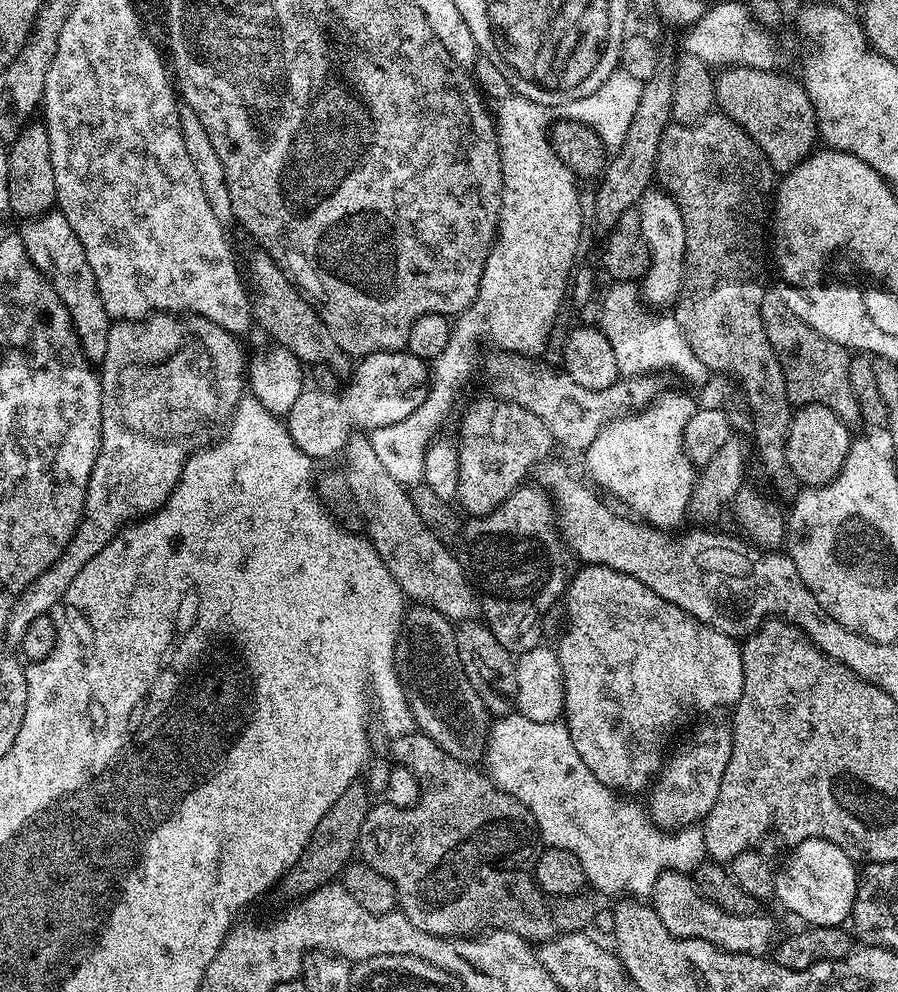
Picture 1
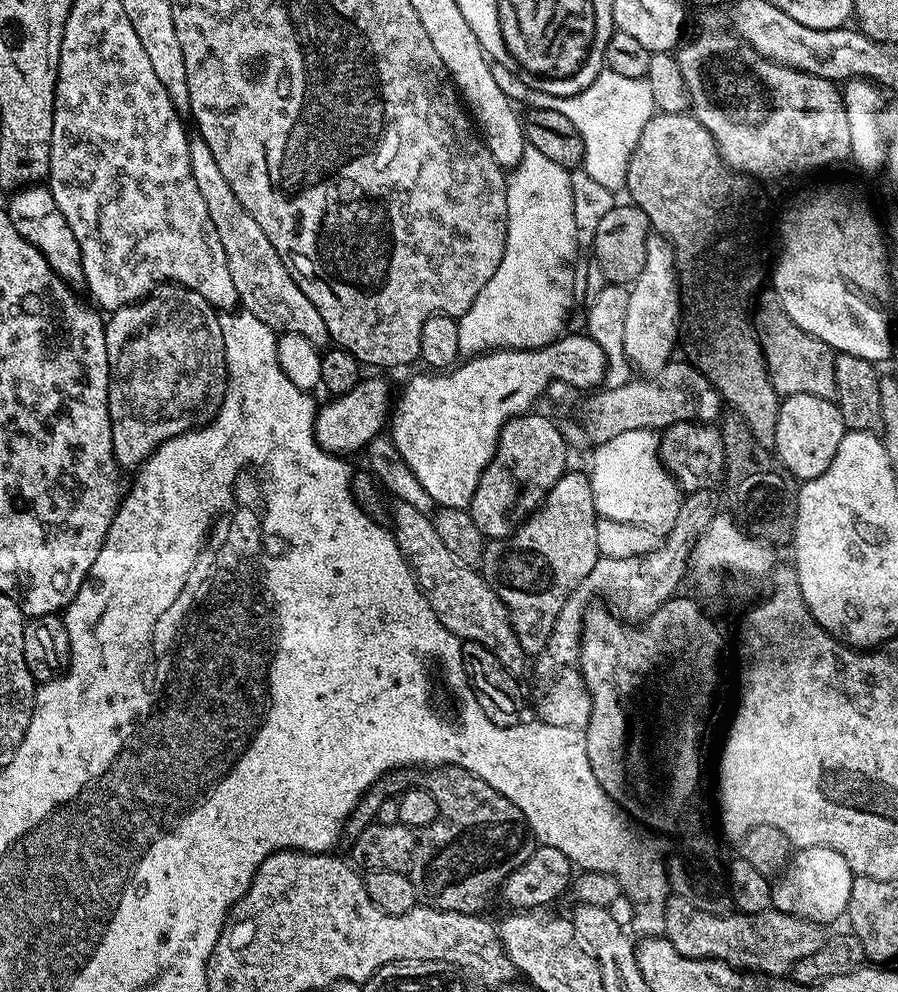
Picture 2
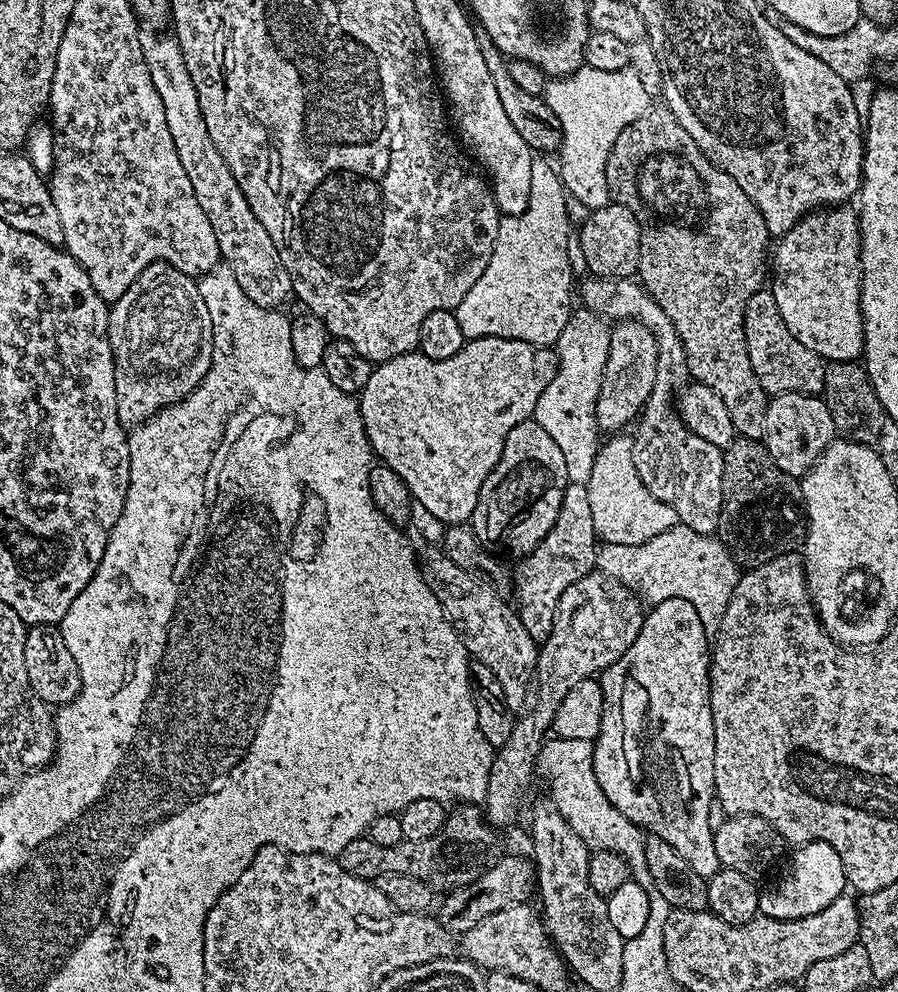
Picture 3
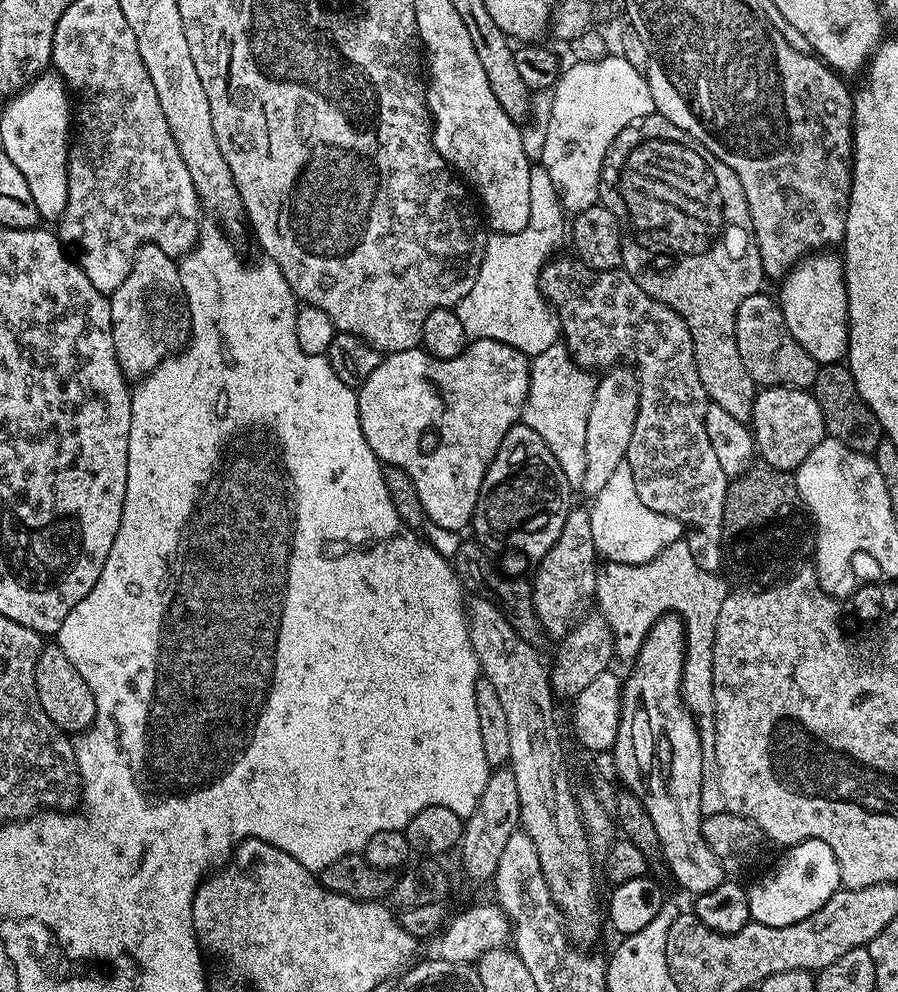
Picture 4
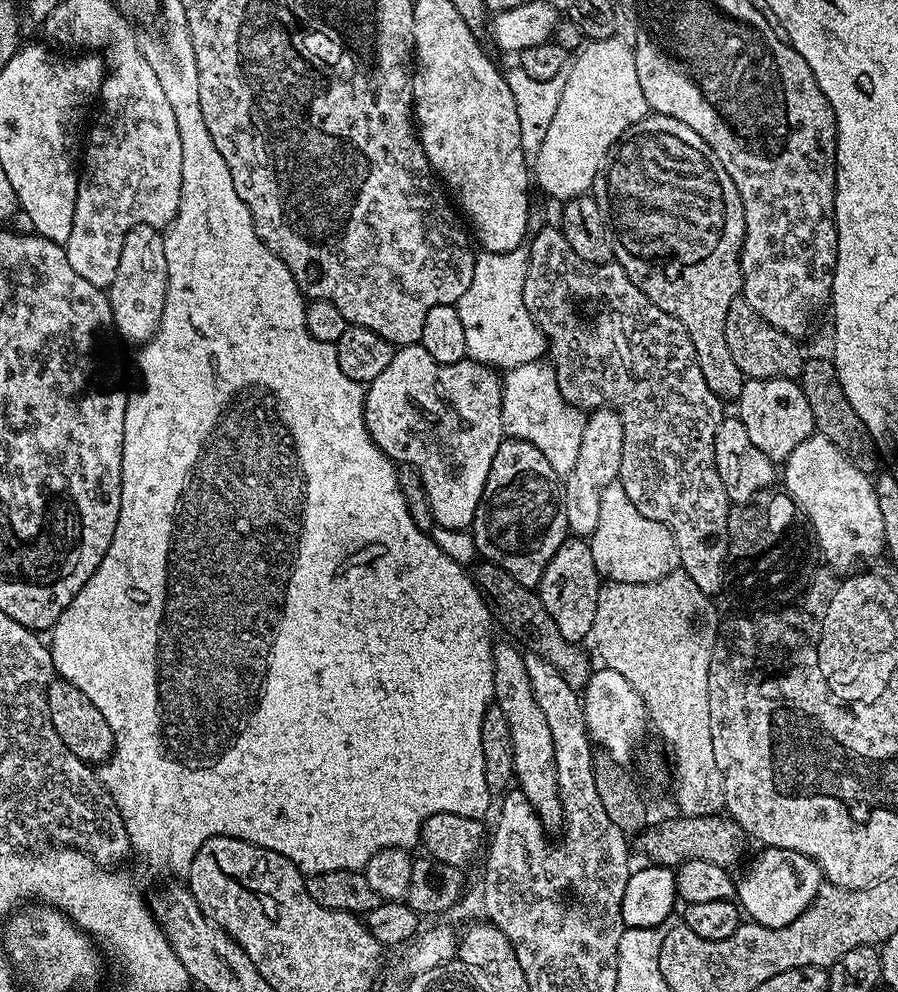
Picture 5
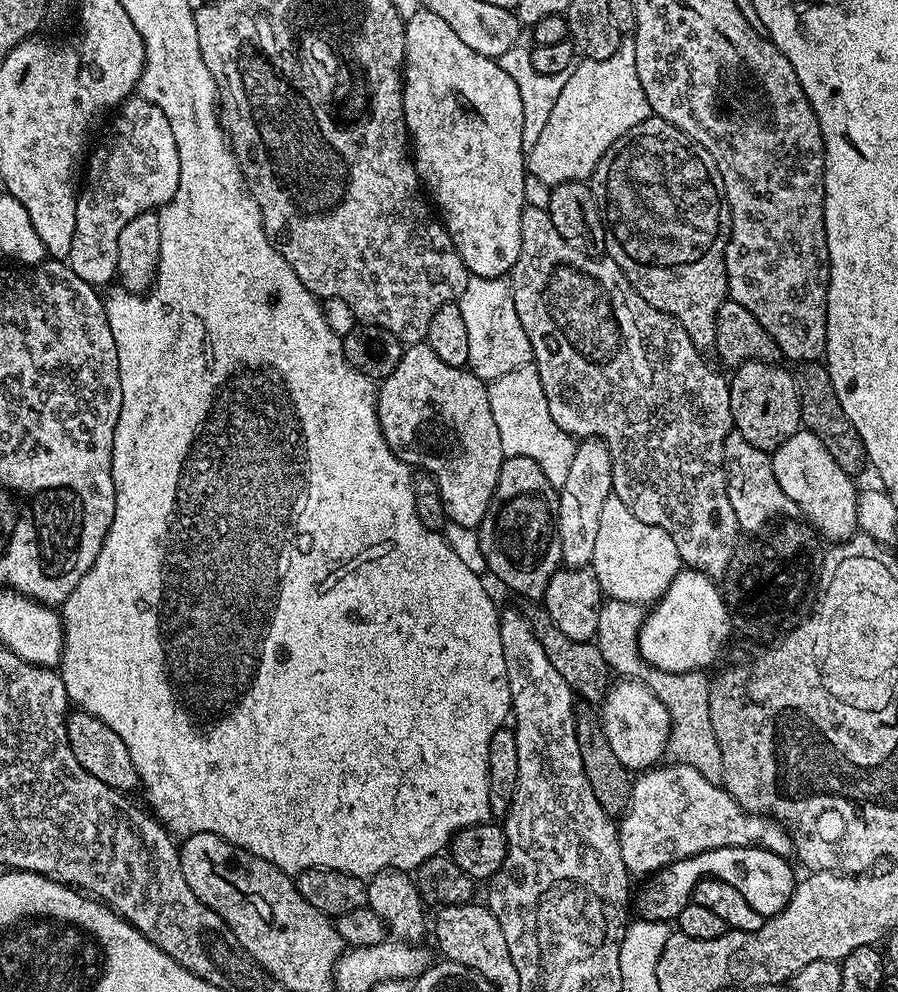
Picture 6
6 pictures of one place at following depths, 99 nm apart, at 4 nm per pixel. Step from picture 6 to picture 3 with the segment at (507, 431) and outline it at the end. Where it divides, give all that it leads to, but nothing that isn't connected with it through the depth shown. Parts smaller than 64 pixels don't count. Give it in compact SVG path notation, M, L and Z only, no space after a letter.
M586 307L573 311L554 345L557 362L554 378L536 403L534 419L561 448L569 484L588 483L602 443L602 433L596 425L596 403L604 381L609 335L609 325L596 312Z

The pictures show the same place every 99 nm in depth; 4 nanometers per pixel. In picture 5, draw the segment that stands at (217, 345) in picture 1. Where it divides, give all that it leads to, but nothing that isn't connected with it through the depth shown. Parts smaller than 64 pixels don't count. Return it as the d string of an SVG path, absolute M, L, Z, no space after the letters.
M139 224L126 234L122 242L122 258L118 258L118 270L114 282L108 285L106 295L112 307L112 323L133 346L145 344L158 330L162 322L162 310L166 306L168 271L164 253L164 237L161 229Z

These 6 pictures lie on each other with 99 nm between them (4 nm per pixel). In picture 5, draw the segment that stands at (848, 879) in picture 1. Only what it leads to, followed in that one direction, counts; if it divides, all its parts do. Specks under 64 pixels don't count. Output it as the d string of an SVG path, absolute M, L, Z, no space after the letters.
M765 847L763 851L749 866L748 873L741 880L739 877L735 899L751 923L781 928L794 922L794 918L801 916L811 906L822 886L822 873L806 854L770 847Z

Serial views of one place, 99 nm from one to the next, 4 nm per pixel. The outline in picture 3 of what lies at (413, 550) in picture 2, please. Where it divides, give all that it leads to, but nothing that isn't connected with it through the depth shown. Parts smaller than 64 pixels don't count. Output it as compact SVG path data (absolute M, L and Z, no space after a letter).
M428 546L425 549L424 556L422 552L424 580L430 586L430 590L434 590L438 602L444 607L448 620L464 643L464 649L475 663L486 666L486 670L490 670L490 674L498 678L498 686L502 686L502 699L508 703L508 707L513 710L523 709L529 703L530 693L534 688L538 645L534 638L530 638L530 634L526 634L526 626L522 626L517 609L509 601L508 605L500 597L501 593L491 584L478 582L470 574L466 574L466 570L458 570L458 566L454 566L454 562L450 562L450 558L445 556L439 547Z

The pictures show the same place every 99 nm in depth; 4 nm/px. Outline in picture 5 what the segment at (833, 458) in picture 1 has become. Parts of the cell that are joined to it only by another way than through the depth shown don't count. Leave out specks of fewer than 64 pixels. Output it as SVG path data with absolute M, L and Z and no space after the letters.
M745 379L738 407L738 419L742 426L746 426L750 442L754 442L754 446L758 446L758 450L762 450L762 454L766 454L766 458L773 462L788 460L790 454L794 454L794 450L816 432L814 414L810 414L810 402L806 402L806 394L802 394L796 380Z

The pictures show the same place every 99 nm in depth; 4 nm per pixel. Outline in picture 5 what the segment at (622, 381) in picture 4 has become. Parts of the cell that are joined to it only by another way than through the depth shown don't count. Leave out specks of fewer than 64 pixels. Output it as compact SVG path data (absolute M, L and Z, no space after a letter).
M605 406L587 413L582 430L582 446L574 461L574 470L569 472L564 485L566 522L571 535L591 538L598 526L598 510L602 507L602 490L617 483L622 462L622 418L613 409Z

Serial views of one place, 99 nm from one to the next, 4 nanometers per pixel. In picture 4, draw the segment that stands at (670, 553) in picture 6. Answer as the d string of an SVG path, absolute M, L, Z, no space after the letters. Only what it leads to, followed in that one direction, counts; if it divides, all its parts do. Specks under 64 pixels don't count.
M625 462L614 470L606 486L602 486L591 501L590 530L594 534L597 553L605 561L642 564L650 562L671 543L680 540L685 535L686 526L678 522L678 518L658 514L658 510L650 510L650 506L643 504L642 498L638 498L638 490L634 490L634 474L630 474L630 466Z

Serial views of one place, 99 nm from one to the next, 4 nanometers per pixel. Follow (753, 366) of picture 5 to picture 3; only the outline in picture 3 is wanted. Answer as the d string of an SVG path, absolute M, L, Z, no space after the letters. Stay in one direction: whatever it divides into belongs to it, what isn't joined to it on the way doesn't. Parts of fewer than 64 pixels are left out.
M771 290L756 292L744 303L744 333L750 366L754 366L754 374L758 374L758 382L762 382L762 390L766 390L769 397L787 392L823 393L828 364L814 354L810 346L802 346L802 342L790 334Z

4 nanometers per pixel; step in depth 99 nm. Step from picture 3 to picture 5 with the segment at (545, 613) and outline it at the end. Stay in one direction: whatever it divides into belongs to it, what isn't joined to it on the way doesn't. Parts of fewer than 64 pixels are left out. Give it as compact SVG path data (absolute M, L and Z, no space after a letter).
M569 535L562 546L558 546L554 558L550 558L540 579L538 591L542 606L546 606L550 618L554 618L558 630L562 630L562 634L570 638L570 642L580 644L591 637L601 585L602 577L594 566L591 543L587 539Z

